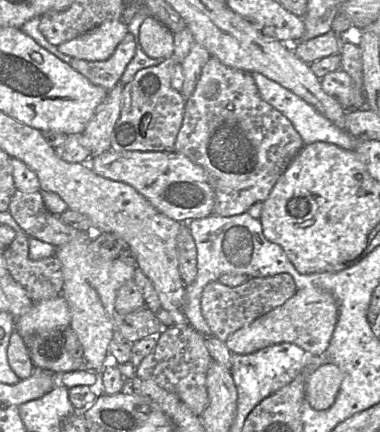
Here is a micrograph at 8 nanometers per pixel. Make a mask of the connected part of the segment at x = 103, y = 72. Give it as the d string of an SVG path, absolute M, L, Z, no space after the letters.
M127 33L108 59L103 61L72 59L70 67L91 83L110 91L120 82L127 65L135 56L135 52L134 37Z

